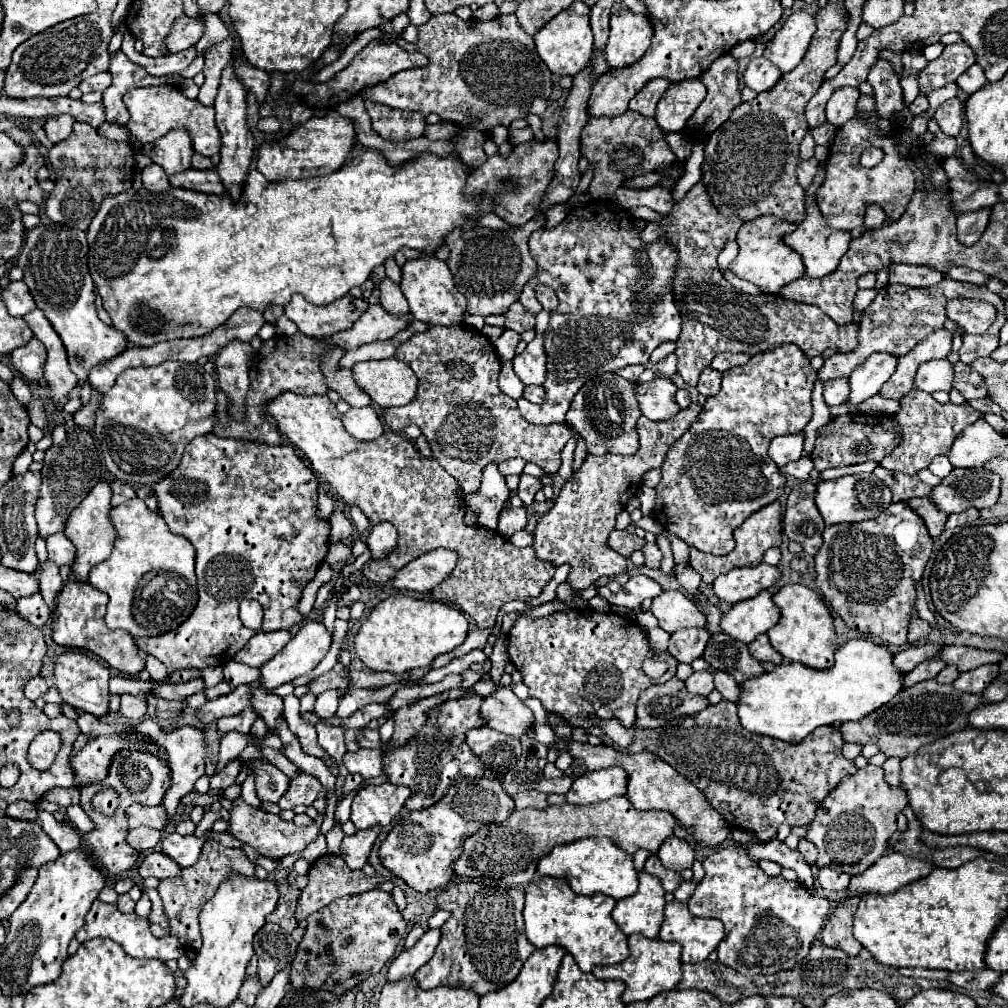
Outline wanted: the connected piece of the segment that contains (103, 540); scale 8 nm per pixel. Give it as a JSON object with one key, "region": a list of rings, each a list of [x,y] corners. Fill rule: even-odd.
{"region":[[[100,481],[90,493],[88,497],[70,513],[68,521],[66,521],[66,529],[64,535],[74,543],[76,547],[76,559],[72,563],[72,573],[82,579],[88,581],[88,571],[98,565],[100,561],[108,559],[112,553],[112,541],[116,537],[116,531],[108,519],[108,513],[112,509],[110,505],[110,497],[112,497],[112,489],[106,481]]]}

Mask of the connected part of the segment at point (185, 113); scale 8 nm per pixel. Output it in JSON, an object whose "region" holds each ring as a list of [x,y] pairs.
{"region":[[[164,83],[156,87],[140,87],[132,89],[124,95],[124,103],[130,111],[130,119],[126,123],[128,127],[128,143],[152,143],[160,137],[164,137],[172,129],[186,129],[192,137],[192,147],[196,153],[204,157],[218,155],[220,151],[220,133],[214,123],[214,109],[200,105],[196,99],[184,97],[178,85]]]}

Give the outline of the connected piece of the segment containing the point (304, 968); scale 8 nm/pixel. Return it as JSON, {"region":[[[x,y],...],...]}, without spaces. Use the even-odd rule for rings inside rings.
{"region":[[[380,889],[362,895],[342,897],[328,907],[306,917],[308,927],[292,961],[292,987],[326,989],[334,995],[344,995],[348,989],[360,985],[370,975],[378,973],[384,963],[394,957],[394,951],[406,931],[406,921],[398,911],[390,893]]]}

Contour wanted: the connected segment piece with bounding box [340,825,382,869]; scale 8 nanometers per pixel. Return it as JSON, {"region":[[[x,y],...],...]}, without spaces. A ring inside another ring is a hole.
{"region":[[[374,825],[372,829],[356,831],[354,835],[342,839],[340,857],[346,861],[346,865],[350,869],[362,869],[368,863],[368,853],[370,853],[372,843],[376,841],[380,829],[382,829],[380,825]]]}

